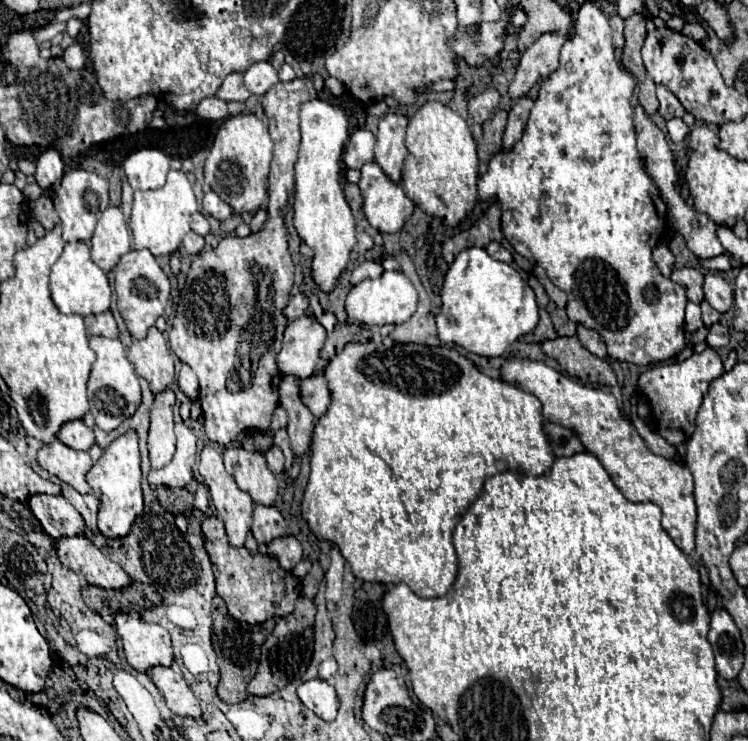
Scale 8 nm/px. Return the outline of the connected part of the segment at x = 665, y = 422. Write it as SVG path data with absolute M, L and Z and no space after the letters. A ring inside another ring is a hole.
M705 348L701 354L693 354L685 362L679 364L663 364L653 366L639 376L639 390L647 396L647 402L653 408L653 420L657 432L669 444L687 442L695 430L695 418L701 408L703 398L707 396L709 384L715 382L723 374L723 362L713 348Z

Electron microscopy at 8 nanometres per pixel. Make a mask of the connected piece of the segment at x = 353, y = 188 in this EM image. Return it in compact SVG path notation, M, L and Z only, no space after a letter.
M347 184L343 192L345 192L347 204L351 206L351 210L359 212L361 210L361 192L359 192L359 186L357 184Z

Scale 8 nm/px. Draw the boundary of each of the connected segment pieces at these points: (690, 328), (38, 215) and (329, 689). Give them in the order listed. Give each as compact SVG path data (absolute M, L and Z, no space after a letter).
M689 302L687 310L685 310L685 330L687 332L695 332L701 326L703 326L703 322L701 322L701 308L699 308L699 304Z
M41 196L39 200L35 200L31 214L33 214L33 218L37 222L41 222L41 226L45 230L51 230L55 224L59 224L59 216L57 216L57 212L55 212L53 202L51 202L49 196Z
M321 678L307 680L297 688L297 696L309 710L313 710L325 722L333 722L337 718L339 700L335 688L329 682Z

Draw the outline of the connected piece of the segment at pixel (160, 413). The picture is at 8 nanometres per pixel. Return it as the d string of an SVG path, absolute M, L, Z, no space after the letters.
M163 390L155 396L151 408L151 428L149 428L149 458L151 468L161 468L171 462L175 454L174 414L175 392Z

